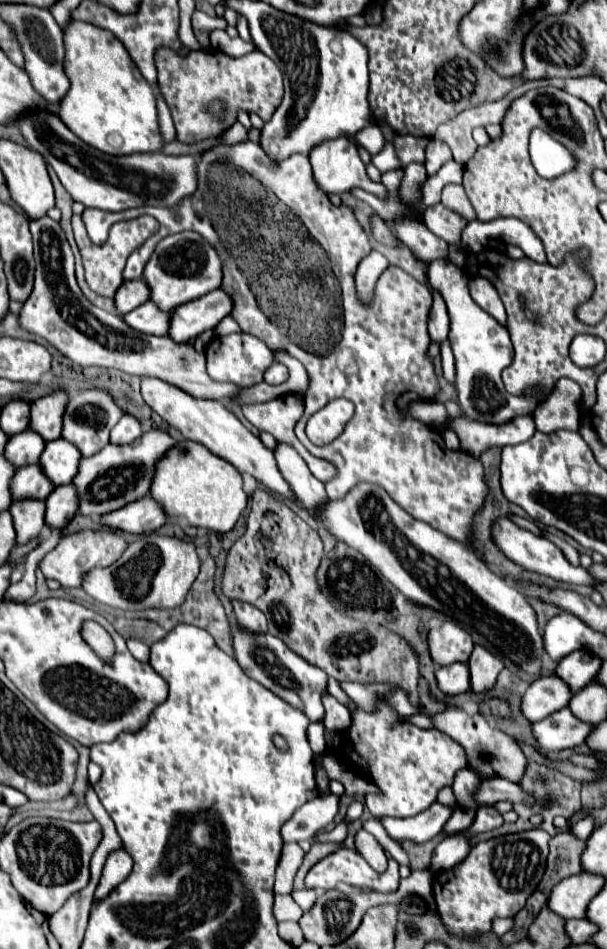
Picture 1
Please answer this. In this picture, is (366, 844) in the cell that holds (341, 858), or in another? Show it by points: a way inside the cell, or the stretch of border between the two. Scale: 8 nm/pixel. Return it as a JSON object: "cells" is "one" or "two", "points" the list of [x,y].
{"cells":"two","points":[[355,848],[377,873],[384,873],[386,871],[389,859]]}

